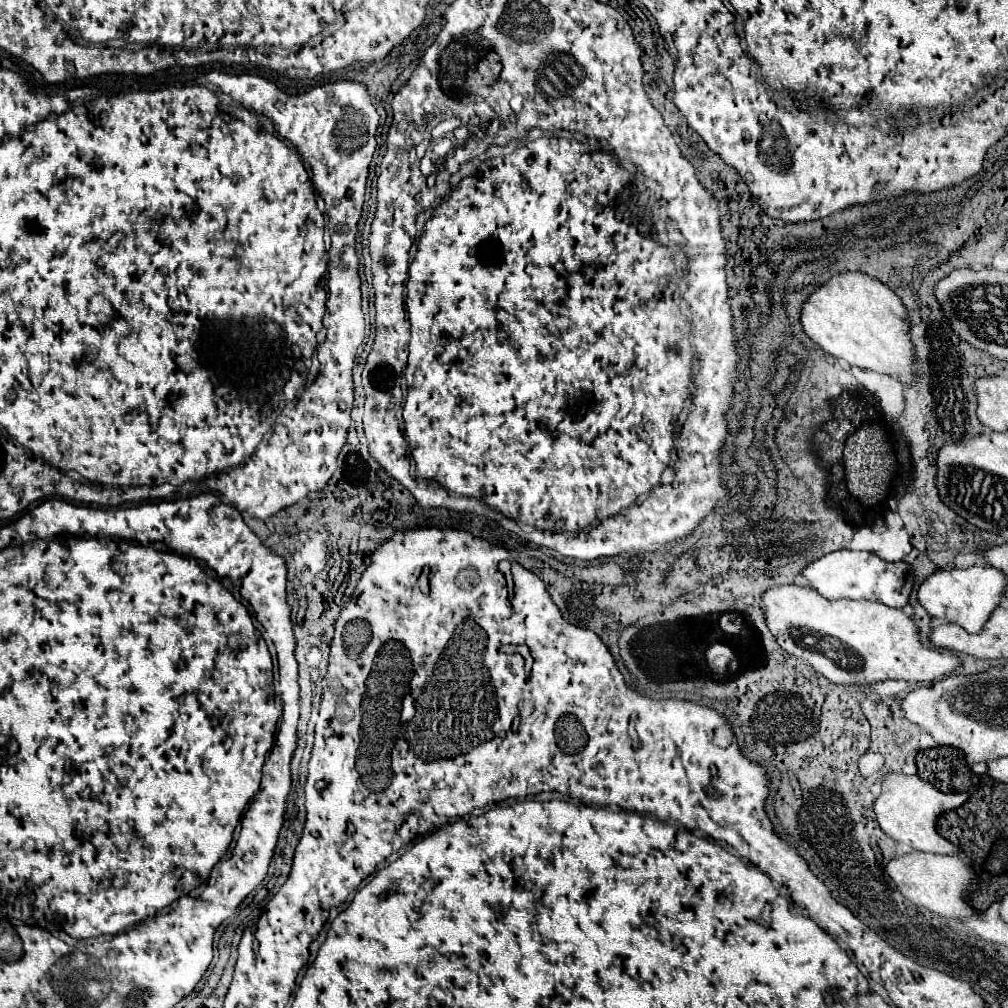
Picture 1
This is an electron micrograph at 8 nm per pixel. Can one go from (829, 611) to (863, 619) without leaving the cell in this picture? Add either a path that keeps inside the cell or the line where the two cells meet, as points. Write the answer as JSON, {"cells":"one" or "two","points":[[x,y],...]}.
{"cells":"one","points":[[846,618]]}

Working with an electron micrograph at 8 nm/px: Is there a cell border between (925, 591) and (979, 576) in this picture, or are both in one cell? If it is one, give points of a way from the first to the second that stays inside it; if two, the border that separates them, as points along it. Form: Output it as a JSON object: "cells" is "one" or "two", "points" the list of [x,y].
{"cells":"one","points":[[929,593]]}

